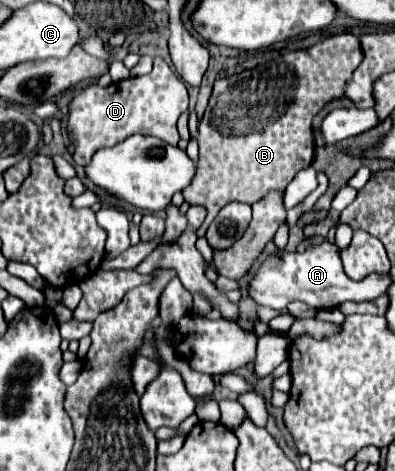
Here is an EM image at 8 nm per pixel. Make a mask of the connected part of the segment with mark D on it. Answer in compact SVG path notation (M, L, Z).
M155 57L155 65L149 75L129 77L121 83L111 83L109 87L87 87L69 103L67 137L75 147L73 161L77 165L85 165L99 147L113 147L135 133L159 137L177 145L177 119L183 111L187 111L187 103L189 97L185 83L161 57Z

